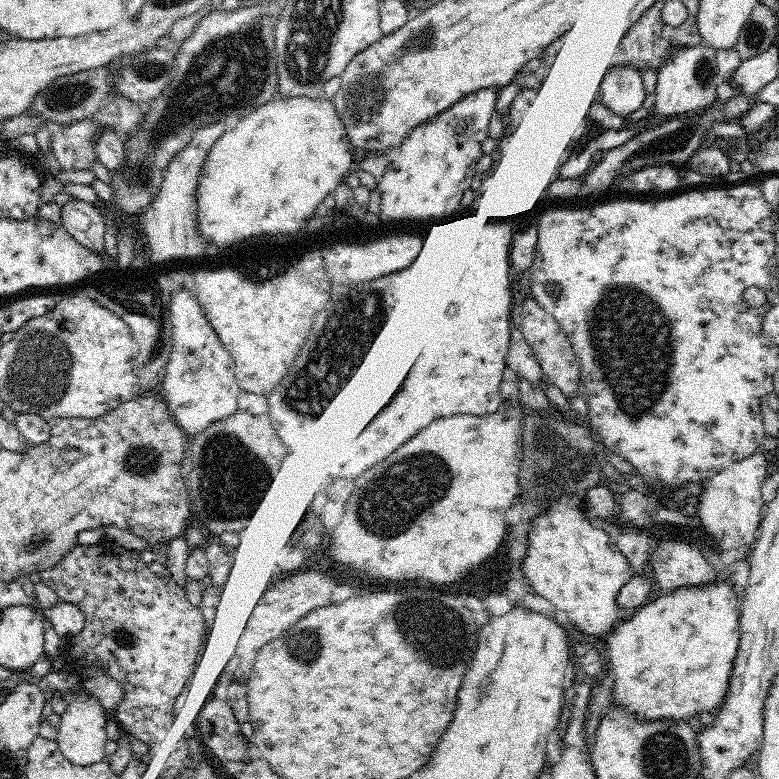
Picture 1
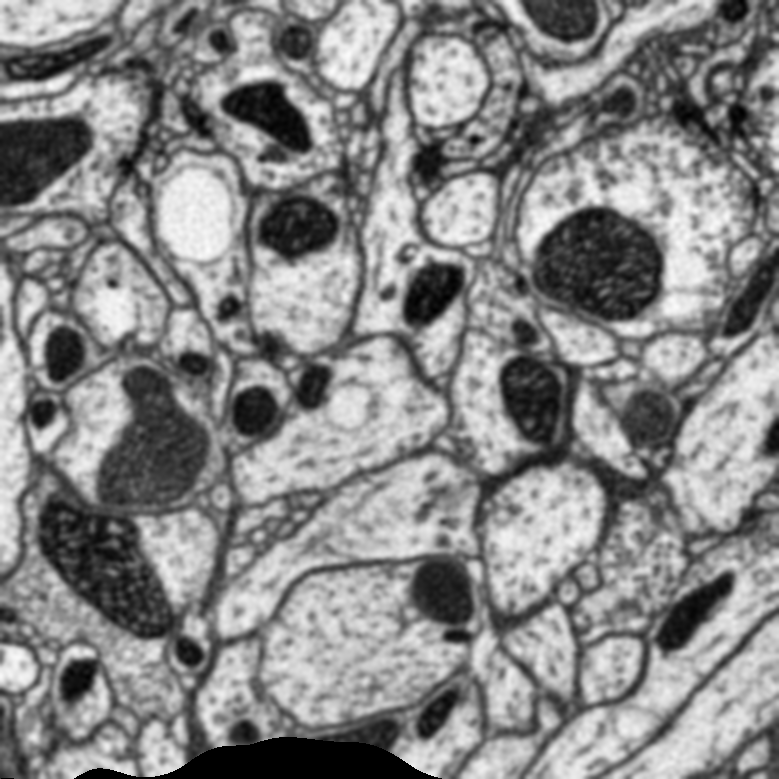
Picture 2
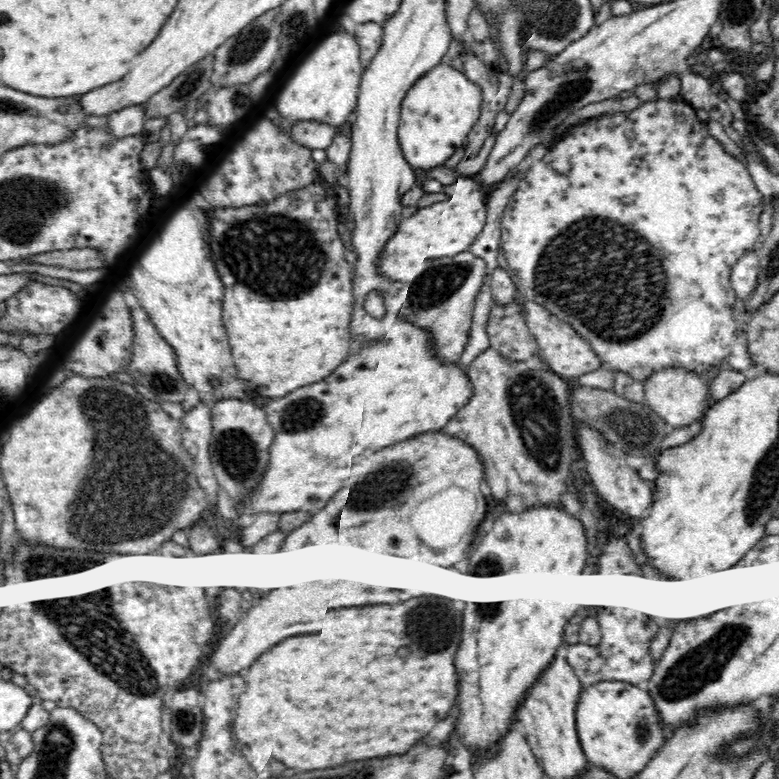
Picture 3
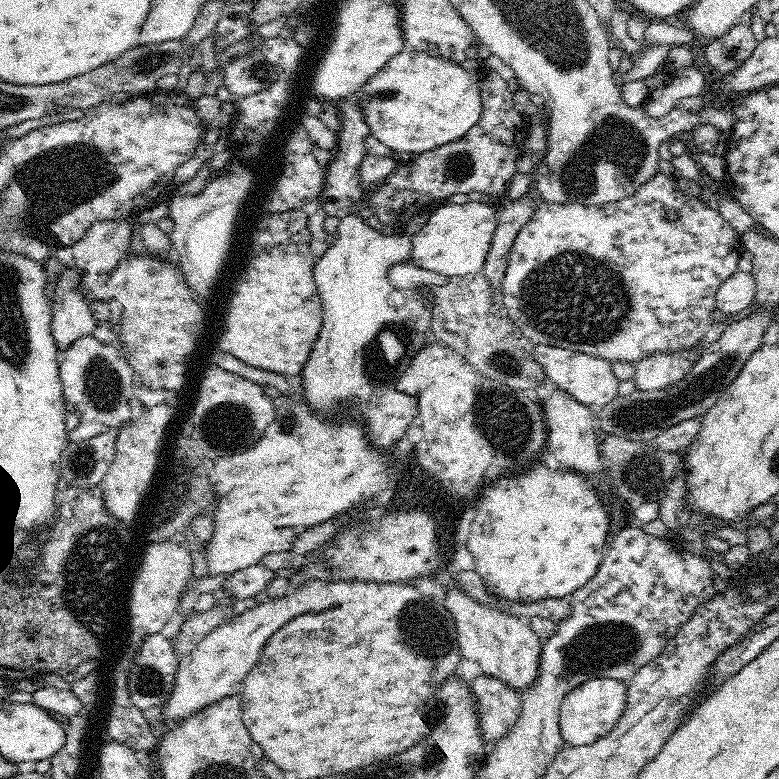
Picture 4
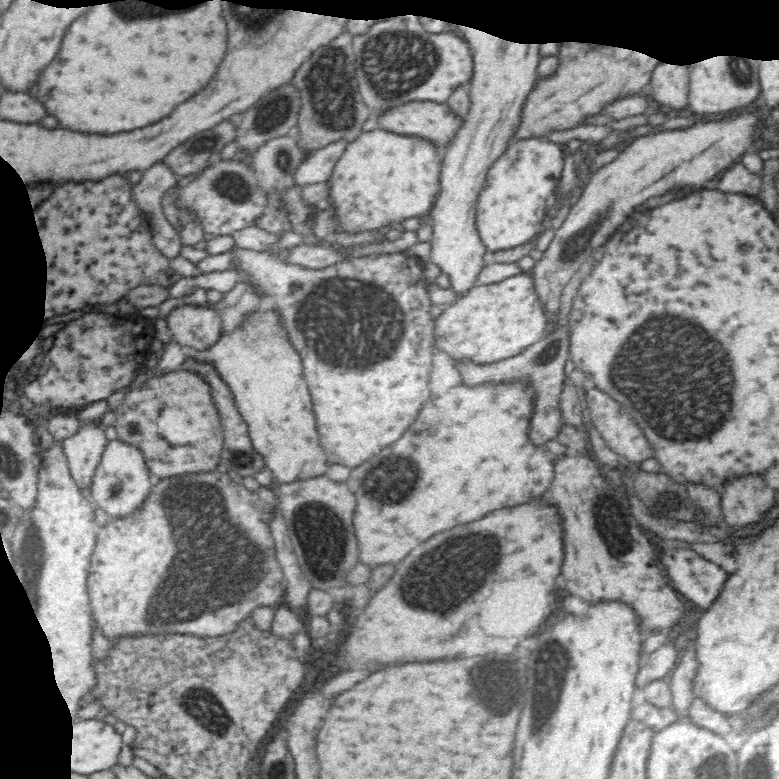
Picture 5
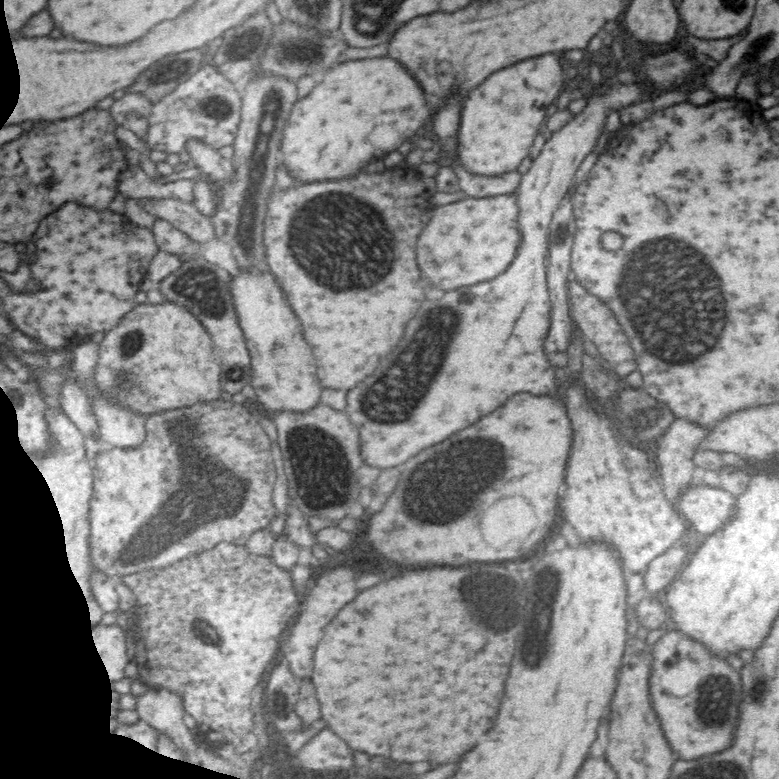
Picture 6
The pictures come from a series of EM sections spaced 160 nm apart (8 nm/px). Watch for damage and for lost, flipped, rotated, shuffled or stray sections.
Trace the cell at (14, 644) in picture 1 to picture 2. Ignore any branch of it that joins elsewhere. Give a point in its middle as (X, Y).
(12, 668)

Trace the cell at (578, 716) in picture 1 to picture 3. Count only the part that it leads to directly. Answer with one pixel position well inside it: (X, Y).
(548, 715)

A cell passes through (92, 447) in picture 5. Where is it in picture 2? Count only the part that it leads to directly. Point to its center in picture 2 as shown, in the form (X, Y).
(33, 296)

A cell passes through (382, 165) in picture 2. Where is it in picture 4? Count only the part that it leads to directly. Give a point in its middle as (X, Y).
(371, 330)

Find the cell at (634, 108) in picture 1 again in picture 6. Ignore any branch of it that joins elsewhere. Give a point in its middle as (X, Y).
(651, 18)

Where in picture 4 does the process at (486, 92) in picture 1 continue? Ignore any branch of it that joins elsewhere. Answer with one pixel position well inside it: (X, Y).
(421, 103)

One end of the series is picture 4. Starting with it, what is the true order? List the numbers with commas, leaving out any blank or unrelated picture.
4, 2, 3, 5, 6, 1

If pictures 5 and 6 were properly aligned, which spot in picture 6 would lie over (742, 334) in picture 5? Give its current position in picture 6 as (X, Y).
(738, 247)

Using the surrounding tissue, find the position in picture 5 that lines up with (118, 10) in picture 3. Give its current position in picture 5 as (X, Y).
(166, 56)

